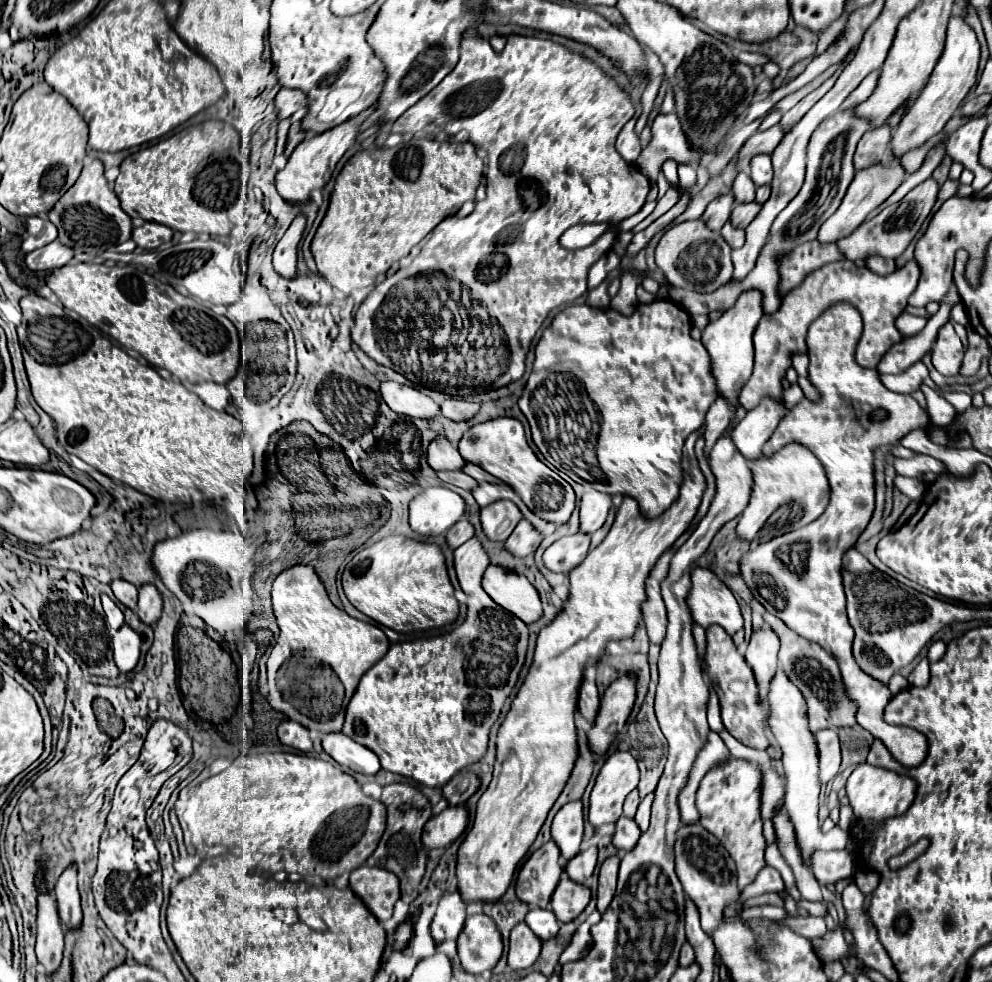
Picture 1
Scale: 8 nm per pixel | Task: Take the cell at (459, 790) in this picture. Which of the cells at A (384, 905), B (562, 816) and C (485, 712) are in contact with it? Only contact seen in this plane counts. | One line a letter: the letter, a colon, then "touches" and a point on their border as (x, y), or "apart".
A: apart
B: apart
C: touches (454, 775)

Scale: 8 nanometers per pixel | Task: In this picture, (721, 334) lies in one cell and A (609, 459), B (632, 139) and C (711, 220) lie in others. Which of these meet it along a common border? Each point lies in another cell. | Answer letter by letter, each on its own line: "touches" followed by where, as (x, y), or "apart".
A: touches (710, 367)
B: apart
C: apart

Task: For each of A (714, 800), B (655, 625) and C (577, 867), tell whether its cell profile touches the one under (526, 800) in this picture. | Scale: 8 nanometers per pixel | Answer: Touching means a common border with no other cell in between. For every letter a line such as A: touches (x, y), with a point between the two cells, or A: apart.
A: apart
B: touches (651, 569)
C: apart

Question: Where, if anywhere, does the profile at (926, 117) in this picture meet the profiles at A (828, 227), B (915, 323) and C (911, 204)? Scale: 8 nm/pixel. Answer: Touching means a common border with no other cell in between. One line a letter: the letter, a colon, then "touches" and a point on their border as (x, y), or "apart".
A: touches (893, 152)
B: apart
C: apart

